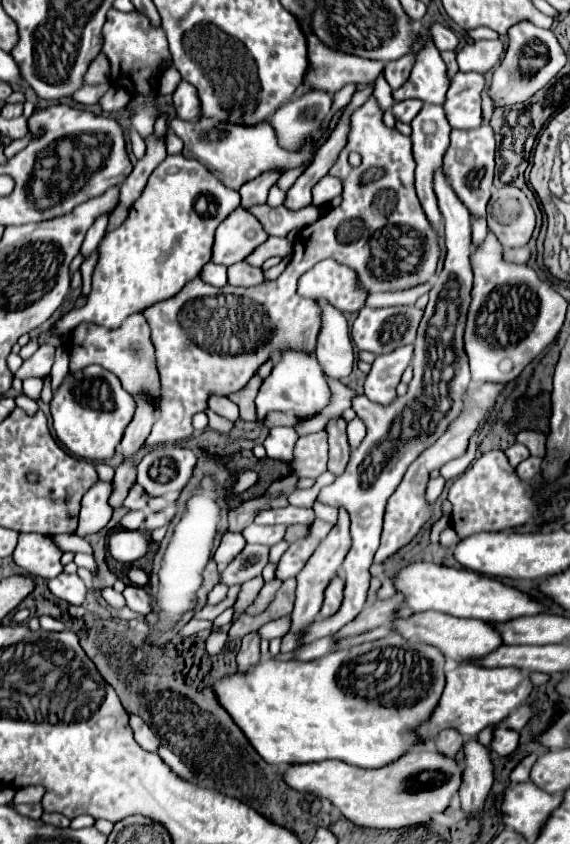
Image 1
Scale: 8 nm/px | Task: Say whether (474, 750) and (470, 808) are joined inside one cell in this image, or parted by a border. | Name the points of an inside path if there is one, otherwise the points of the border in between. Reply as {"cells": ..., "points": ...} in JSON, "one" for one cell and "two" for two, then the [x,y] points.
{"cells":"one","points":[[481,788],[474,807]]}

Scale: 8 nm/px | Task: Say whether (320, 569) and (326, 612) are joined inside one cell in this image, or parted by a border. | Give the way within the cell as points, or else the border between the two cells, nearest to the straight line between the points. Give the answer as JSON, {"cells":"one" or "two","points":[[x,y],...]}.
{"cells":"two","points":[[317,619],[324,603],[326,588],[337,575],[341,574]]}

